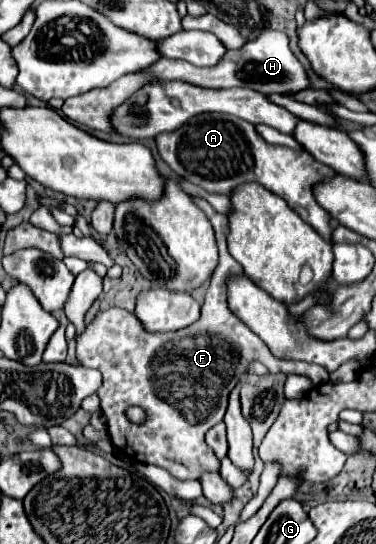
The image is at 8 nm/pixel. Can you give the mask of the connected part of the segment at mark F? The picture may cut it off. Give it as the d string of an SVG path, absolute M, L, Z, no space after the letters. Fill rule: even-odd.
M195 198L195 204L211 220L219 248L219 264L211 276L211 284L201 306L201 318L183 330L149 334L143 330L133 312L109 308L99 312L85 332L77 336L77 362L103 374L103 384L99 386L97 396L107 418L111 444L137 462L165 468L179 480L197 480L203 472L219 472L219 460L205 444L205 432L223 420L227 398L241 382L251 362L265 364L271 374L305 376L313 382L313 386L329 380L329 372L319 364L275 358L257 334L231 314L227 308L225 278L241 274L243 270L227 250L227 218L215 212L211 204L201 198ZM131 404L141 406L147 412L143 426L127 422L125 408Z

